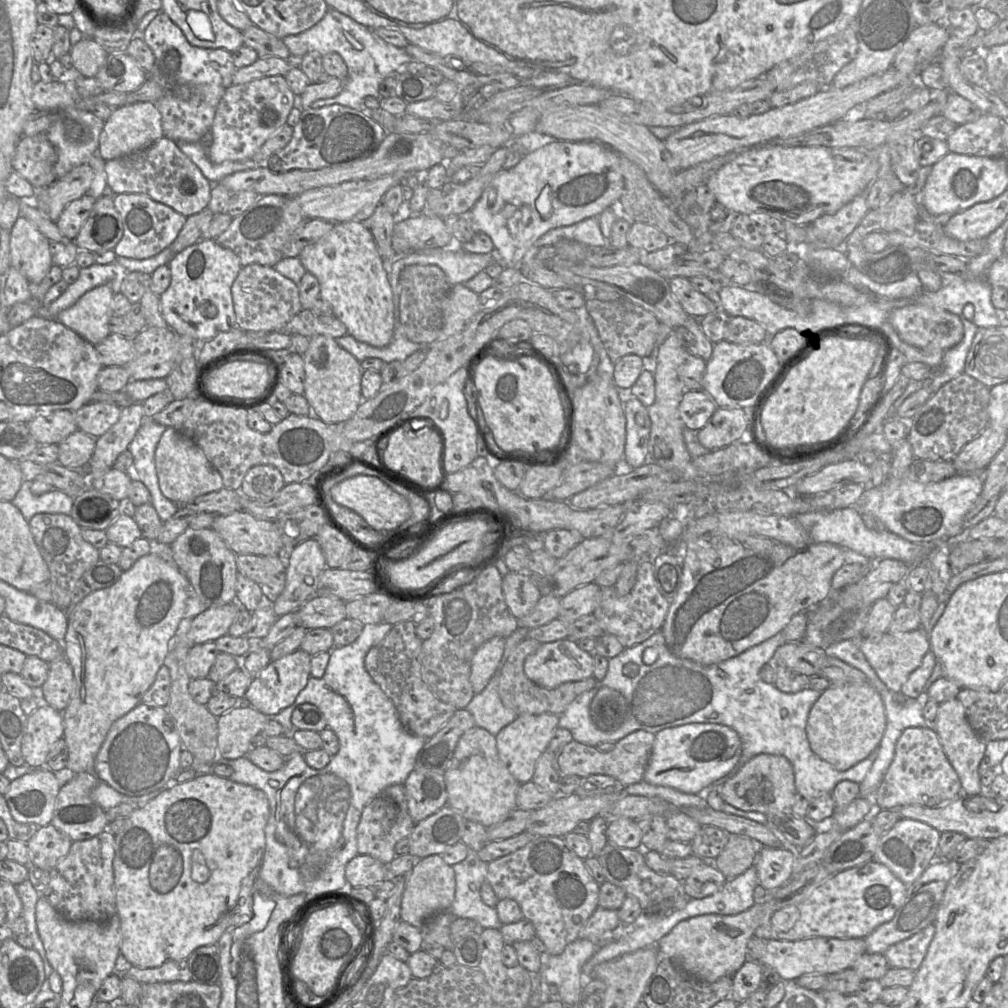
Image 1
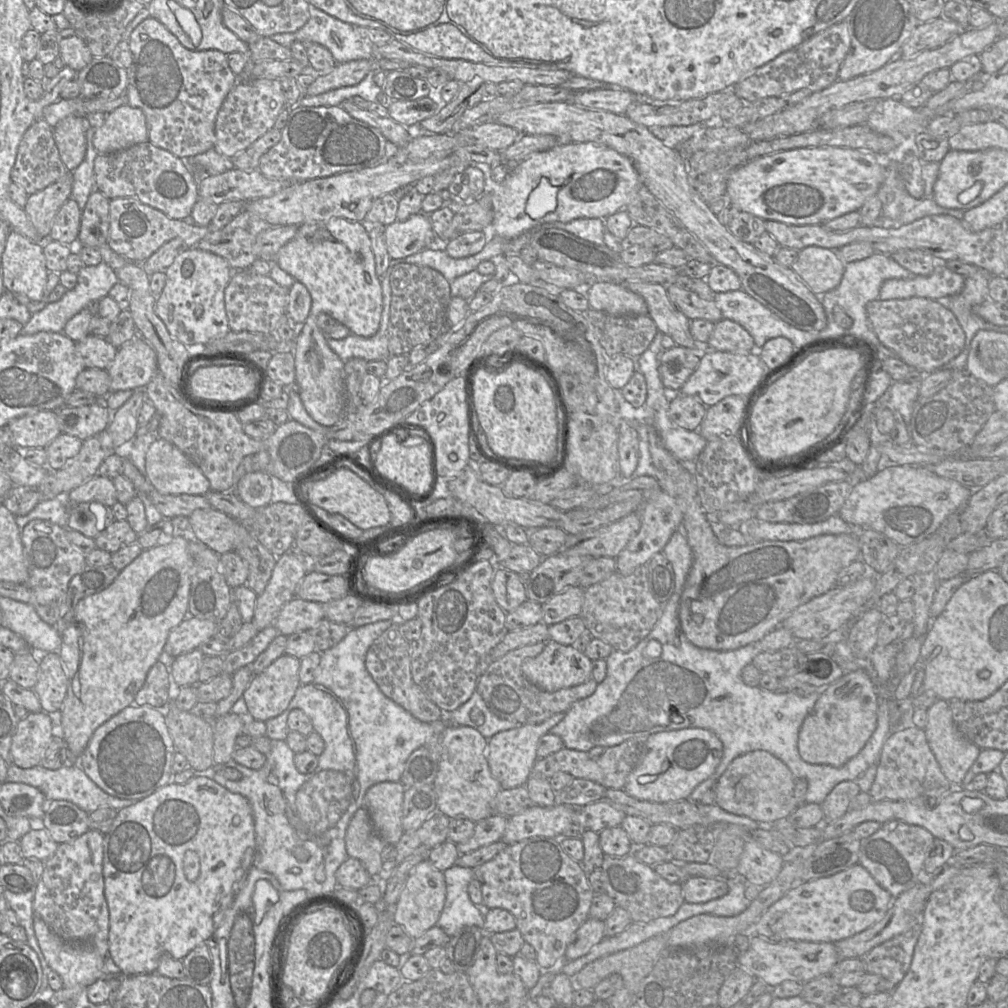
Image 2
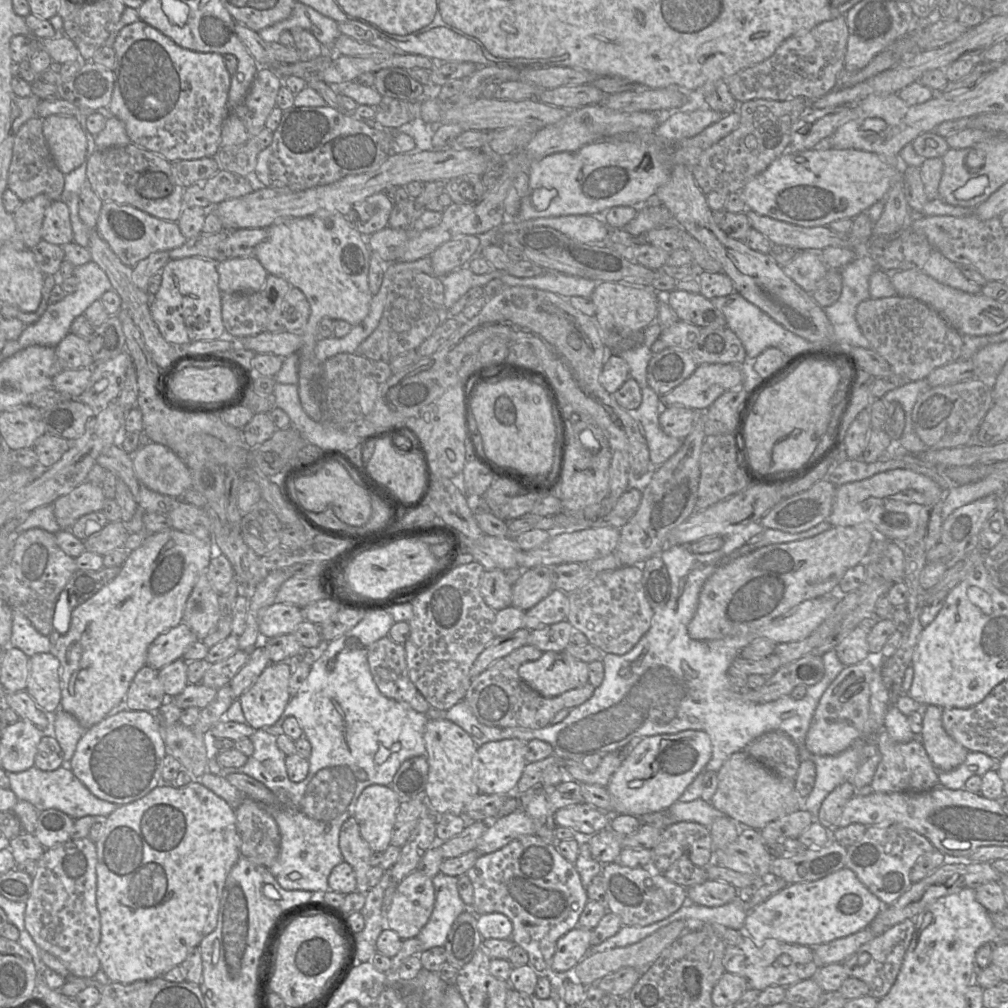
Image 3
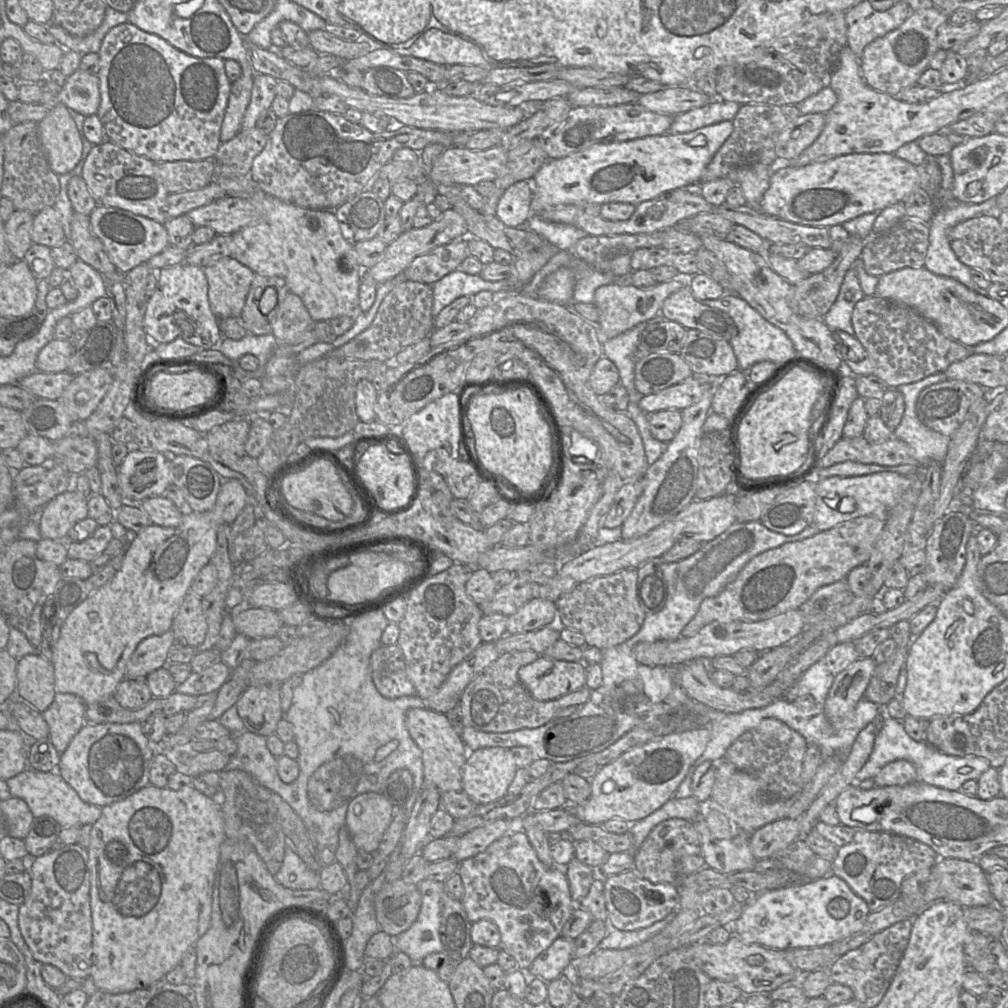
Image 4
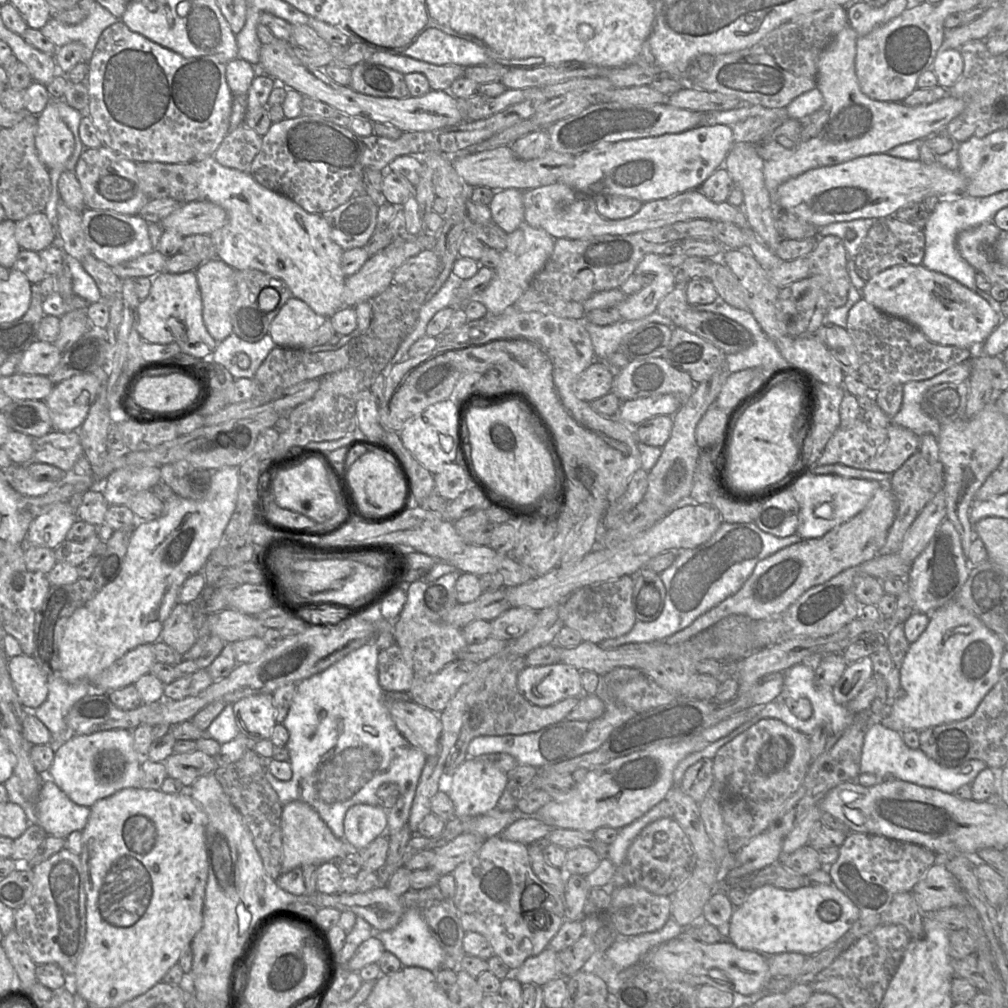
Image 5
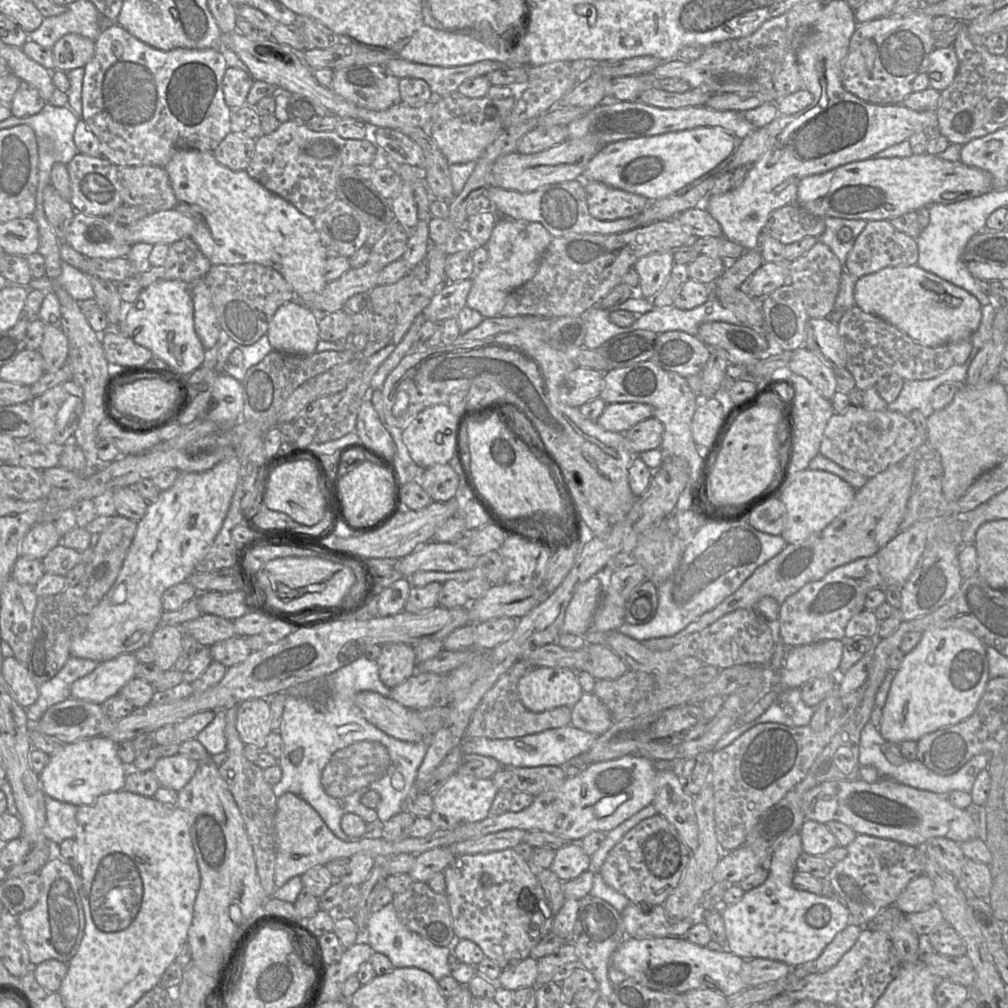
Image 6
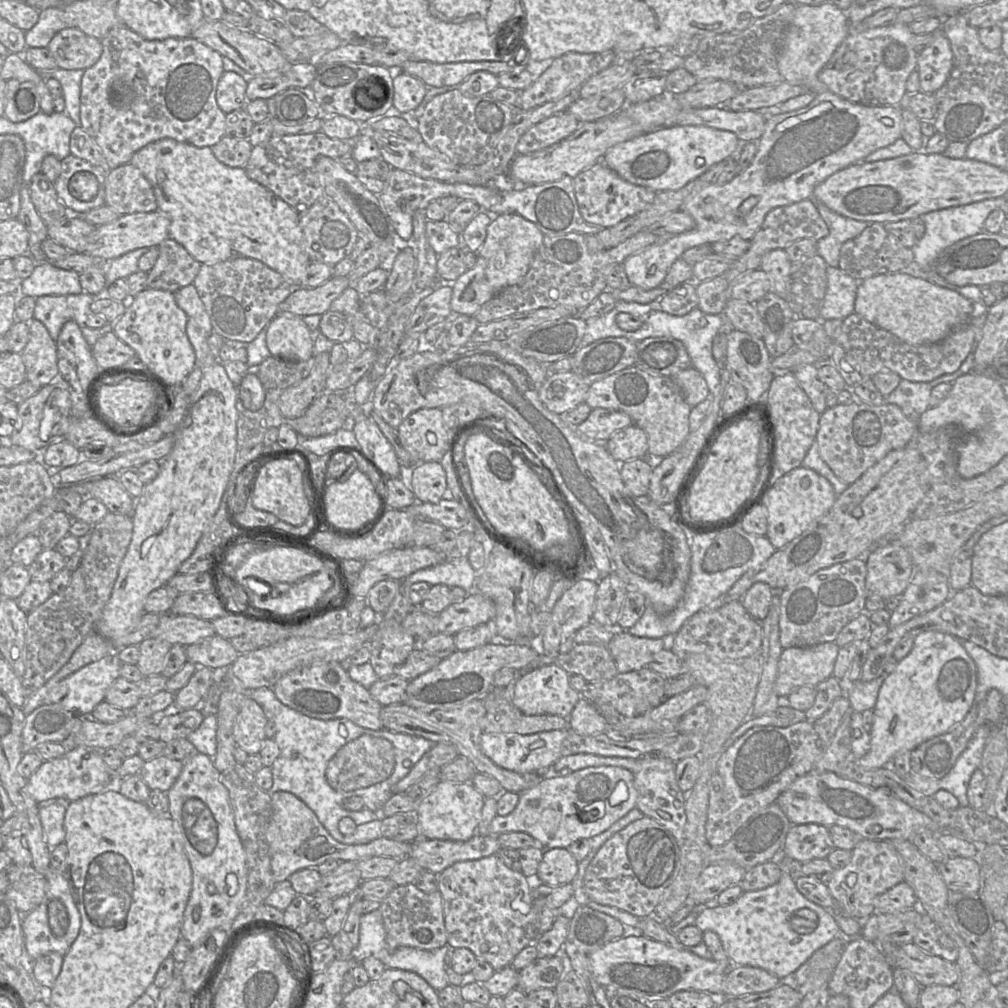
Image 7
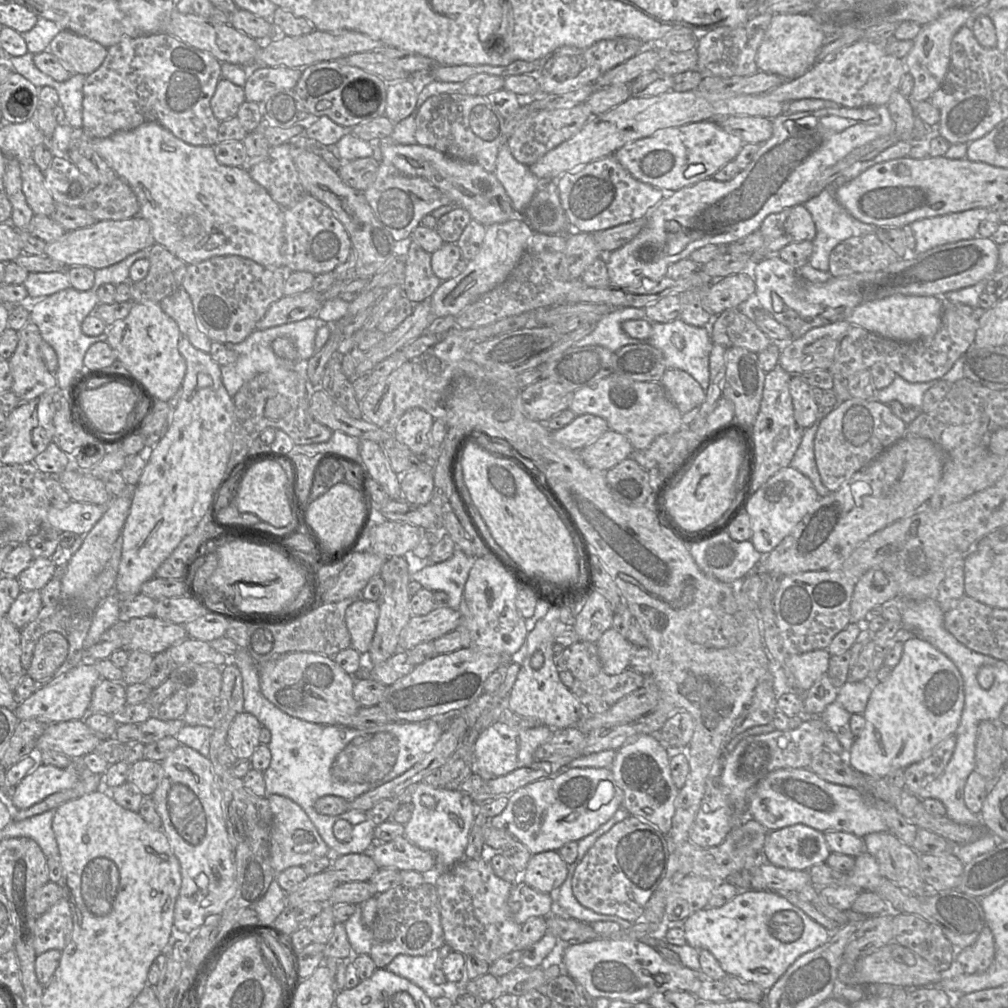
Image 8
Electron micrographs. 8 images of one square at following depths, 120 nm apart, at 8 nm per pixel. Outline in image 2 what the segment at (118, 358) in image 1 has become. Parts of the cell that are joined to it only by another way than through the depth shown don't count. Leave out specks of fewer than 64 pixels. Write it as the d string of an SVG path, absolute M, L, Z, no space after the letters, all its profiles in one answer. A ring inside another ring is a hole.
M88 335L84 339L75 342L75 348L86 368L99 369L107 369L113 362L118 350L105 337L94 335Z

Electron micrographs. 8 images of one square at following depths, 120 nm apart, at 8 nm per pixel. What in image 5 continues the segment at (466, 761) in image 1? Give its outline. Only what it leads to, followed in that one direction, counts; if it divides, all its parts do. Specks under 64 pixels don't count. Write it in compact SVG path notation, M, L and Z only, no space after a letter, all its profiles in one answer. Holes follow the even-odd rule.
M393 701L390 715L401 735L427 757L434 755L442 732L439 716L413 701Z

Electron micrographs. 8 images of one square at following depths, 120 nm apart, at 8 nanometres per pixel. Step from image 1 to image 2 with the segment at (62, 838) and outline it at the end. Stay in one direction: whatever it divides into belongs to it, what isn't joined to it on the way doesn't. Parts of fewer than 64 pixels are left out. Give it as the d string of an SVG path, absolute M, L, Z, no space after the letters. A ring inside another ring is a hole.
M30 819L31 830L18 840L25 859L45 861L57 850L56 843L44 826L43 819Z

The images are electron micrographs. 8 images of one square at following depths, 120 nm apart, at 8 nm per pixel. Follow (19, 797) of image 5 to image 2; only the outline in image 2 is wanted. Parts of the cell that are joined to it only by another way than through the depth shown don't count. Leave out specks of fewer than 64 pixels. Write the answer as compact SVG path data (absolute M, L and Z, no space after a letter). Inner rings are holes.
M74 764L65 765L57 770L47 769L40 765L31 768L20 768L16 765L9 765L6 782L31 785L40 790L48 802L54 800L69 801L87 813L92 813L101 808L114 808L118 811L139 801L119 799L107 794L79 766Z

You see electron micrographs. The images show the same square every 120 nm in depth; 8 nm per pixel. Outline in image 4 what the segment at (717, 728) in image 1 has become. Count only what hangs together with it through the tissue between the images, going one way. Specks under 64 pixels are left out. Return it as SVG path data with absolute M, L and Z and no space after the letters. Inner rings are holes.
M706 728L673 733L636 746L611 763L601 766L591 779L591 796L581 804L566 804L580 822L602 825L611 819L635 823L666 803L685 778L710 739Z

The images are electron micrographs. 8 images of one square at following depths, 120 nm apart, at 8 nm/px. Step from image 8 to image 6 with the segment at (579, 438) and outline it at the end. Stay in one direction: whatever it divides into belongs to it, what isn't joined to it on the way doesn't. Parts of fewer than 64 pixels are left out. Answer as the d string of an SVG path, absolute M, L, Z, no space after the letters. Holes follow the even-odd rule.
M612 403L607 404L596 423L607 431L623 433L653 417L653 412L653 407L645 403Z

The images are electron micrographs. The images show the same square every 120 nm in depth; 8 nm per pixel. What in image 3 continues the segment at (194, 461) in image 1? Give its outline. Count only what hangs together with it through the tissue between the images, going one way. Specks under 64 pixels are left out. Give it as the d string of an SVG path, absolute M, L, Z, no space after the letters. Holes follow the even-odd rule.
M150 442L131 455L136 476L149 489L177 498L192 488L190 469L167 446Z

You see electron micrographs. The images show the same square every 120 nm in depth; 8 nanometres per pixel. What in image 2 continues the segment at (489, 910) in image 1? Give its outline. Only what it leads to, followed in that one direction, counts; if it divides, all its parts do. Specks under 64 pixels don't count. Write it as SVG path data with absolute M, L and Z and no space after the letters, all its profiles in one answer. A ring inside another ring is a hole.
M453 865L443 872L446 883L446 899L437 926L449 937L462 928L476 926L484 928L485 917L470 900L468 885L475 879L474 869Z

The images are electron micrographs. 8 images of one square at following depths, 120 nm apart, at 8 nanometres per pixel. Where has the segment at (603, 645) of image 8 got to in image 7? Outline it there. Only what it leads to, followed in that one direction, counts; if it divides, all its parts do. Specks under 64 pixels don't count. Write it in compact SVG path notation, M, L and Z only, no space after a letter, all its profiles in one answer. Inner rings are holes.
M627 630L617 633L608 643L618 673L646 667L654 655L665 649L669 640L645 638L631 635Z

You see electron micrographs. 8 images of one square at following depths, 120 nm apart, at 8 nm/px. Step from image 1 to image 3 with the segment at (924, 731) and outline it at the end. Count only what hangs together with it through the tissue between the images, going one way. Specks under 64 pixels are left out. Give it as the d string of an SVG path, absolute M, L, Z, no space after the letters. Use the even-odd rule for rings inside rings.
M881 730L875 736L875 747L881 760L871 782L873 792L925 792L940 785L938 770L930 760L920 738L898 743L894 742L887 732Z

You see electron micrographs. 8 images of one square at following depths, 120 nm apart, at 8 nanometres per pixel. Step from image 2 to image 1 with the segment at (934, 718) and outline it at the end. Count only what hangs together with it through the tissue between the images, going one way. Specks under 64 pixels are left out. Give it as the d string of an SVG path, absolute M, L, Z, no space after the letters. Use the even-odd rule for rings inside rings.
M956 698L939 704L935 722L935 732L950 764L960 779L962 794L969 796L981 794L985 789L981 785L978 767L984 756L987 741L972 729L963 704Z

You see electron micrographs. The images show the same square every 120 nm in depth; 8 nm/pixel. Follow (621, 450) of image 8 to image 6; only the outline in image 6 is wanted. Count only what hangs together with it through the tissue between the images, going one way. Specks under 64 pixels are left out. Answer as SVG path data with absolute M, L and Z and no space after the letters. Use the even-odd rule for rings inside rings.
M655 417L639 422L623 432L628 449L638 455L641 452L660 448L664 432L663 424Z

